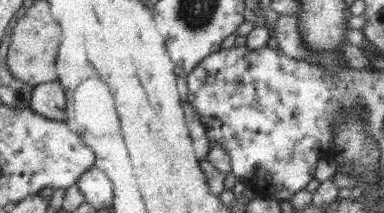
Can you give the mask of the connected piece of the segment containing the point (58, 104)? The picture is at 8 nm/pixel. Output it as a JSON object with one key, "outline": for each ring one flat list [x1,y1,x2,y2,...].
{"outline":[[58,80,34,86,30,108,43,117,64,121,66,97]]}

